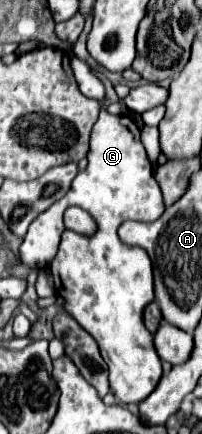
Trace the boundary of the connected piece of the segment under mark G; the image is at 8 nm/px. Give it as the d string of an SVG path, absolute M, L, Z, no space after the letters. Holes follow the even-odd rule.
M73 55L71 69L79 91L101 103L101 113L91 133L89 163L87 169L73 179L67 195L31 223L19 247L19 263L39 269L51 263L49 271L55 277L55 291L63 299L63 309L97 341L109 367L109 385L117 401L141 403L161 379L161 361L153 349L153 335L143 327L143 309L155 297L153 273L145 249L121 243L117 229L123 221L157 221L165 211L165 203L153 175L152 163L139 141L139 127L131 117L117 117L105 109L105 87L87 61ZM123 123L127 123L127 127ZM73 205L95 217L99 227L95 237L83 237L63 227L63 213Z

